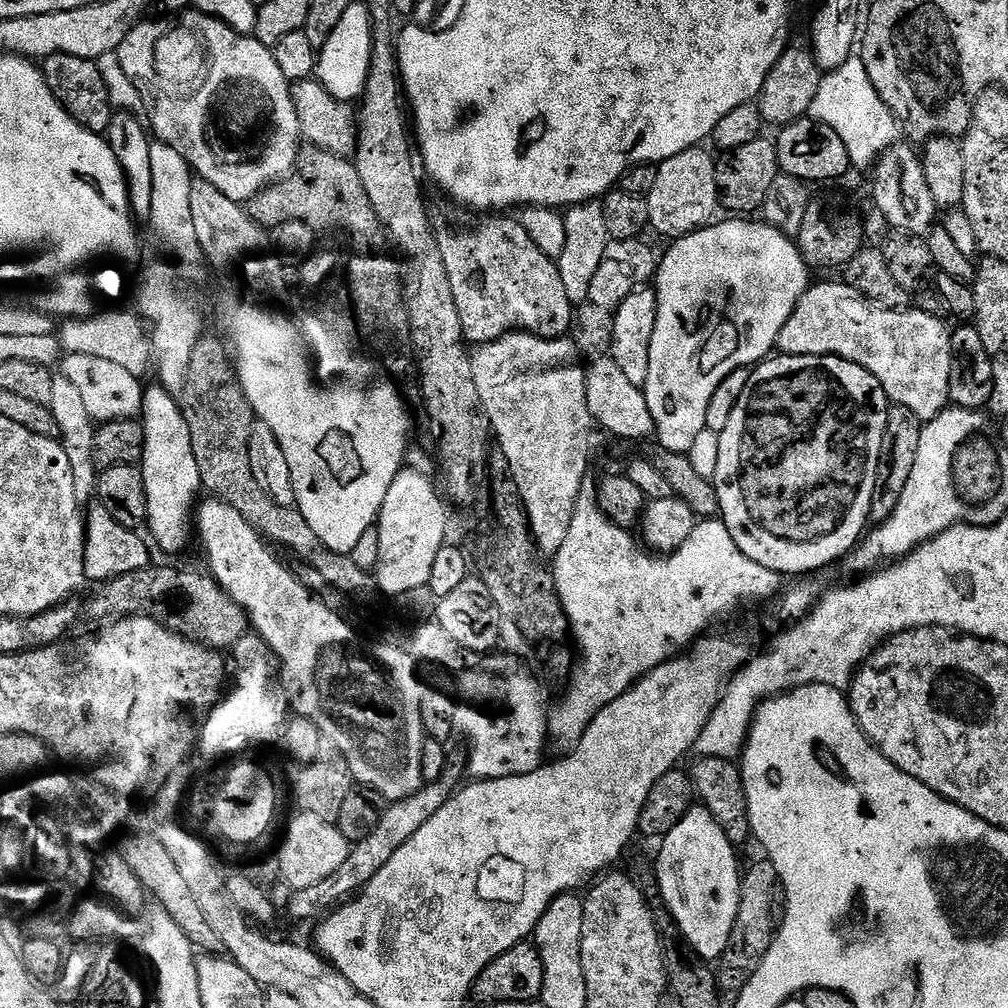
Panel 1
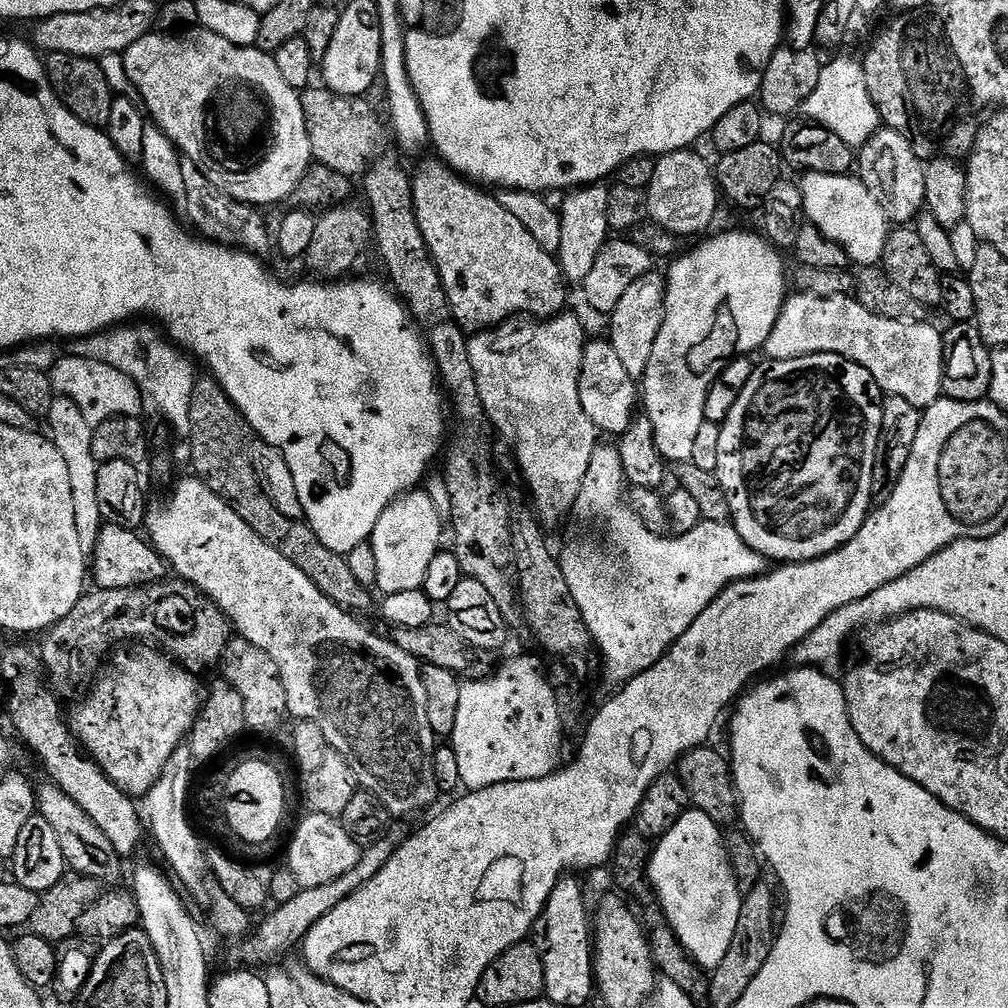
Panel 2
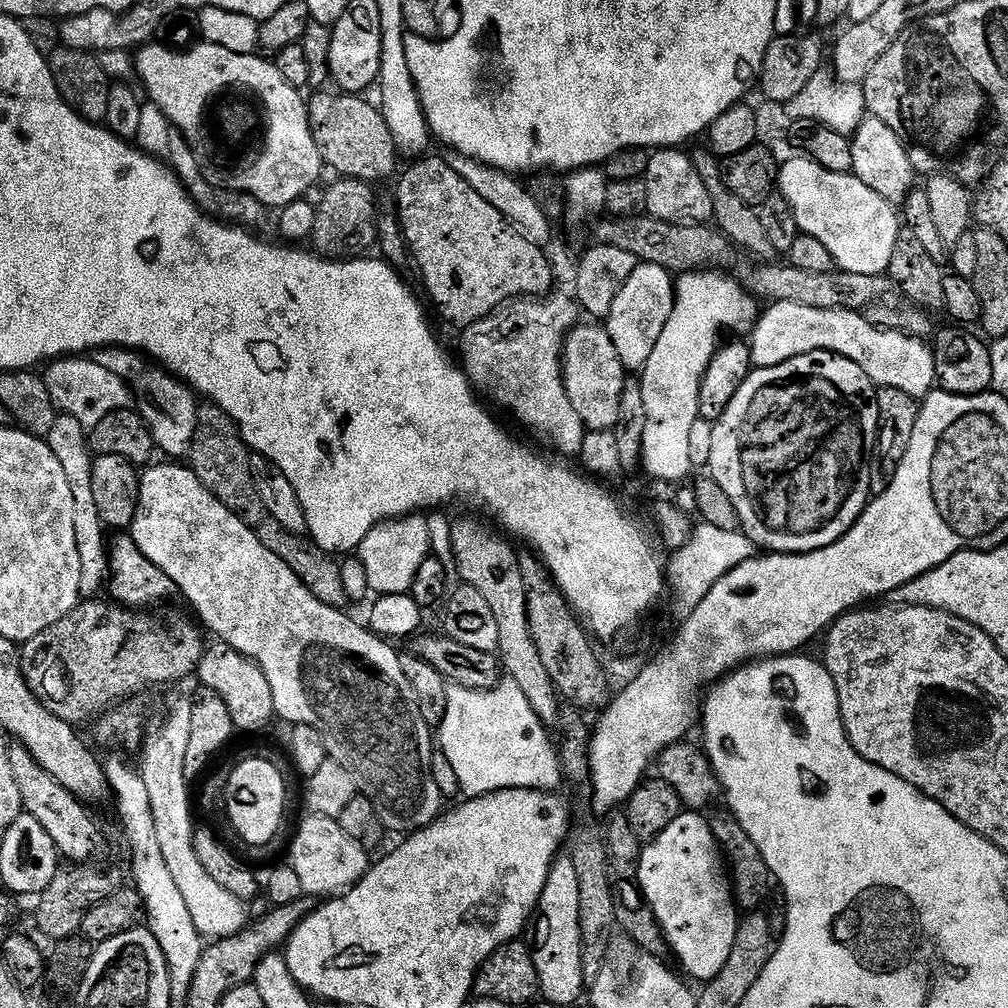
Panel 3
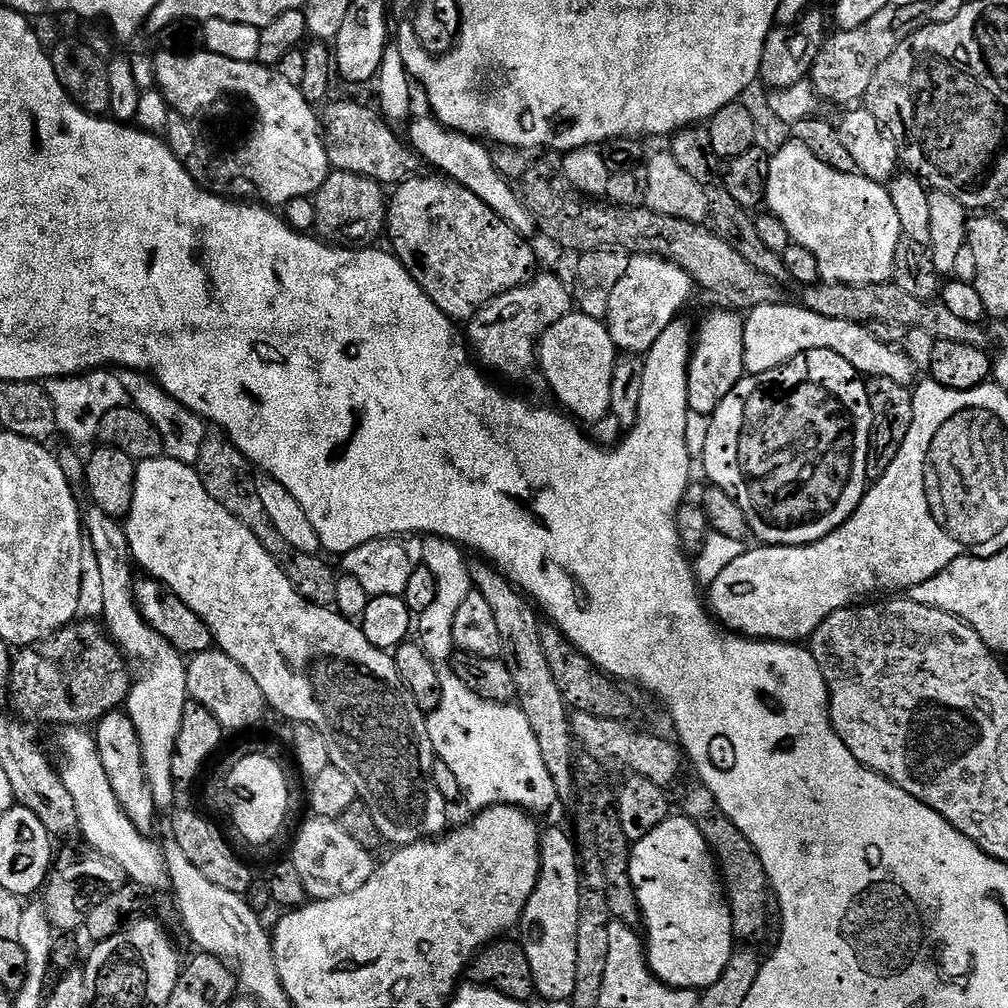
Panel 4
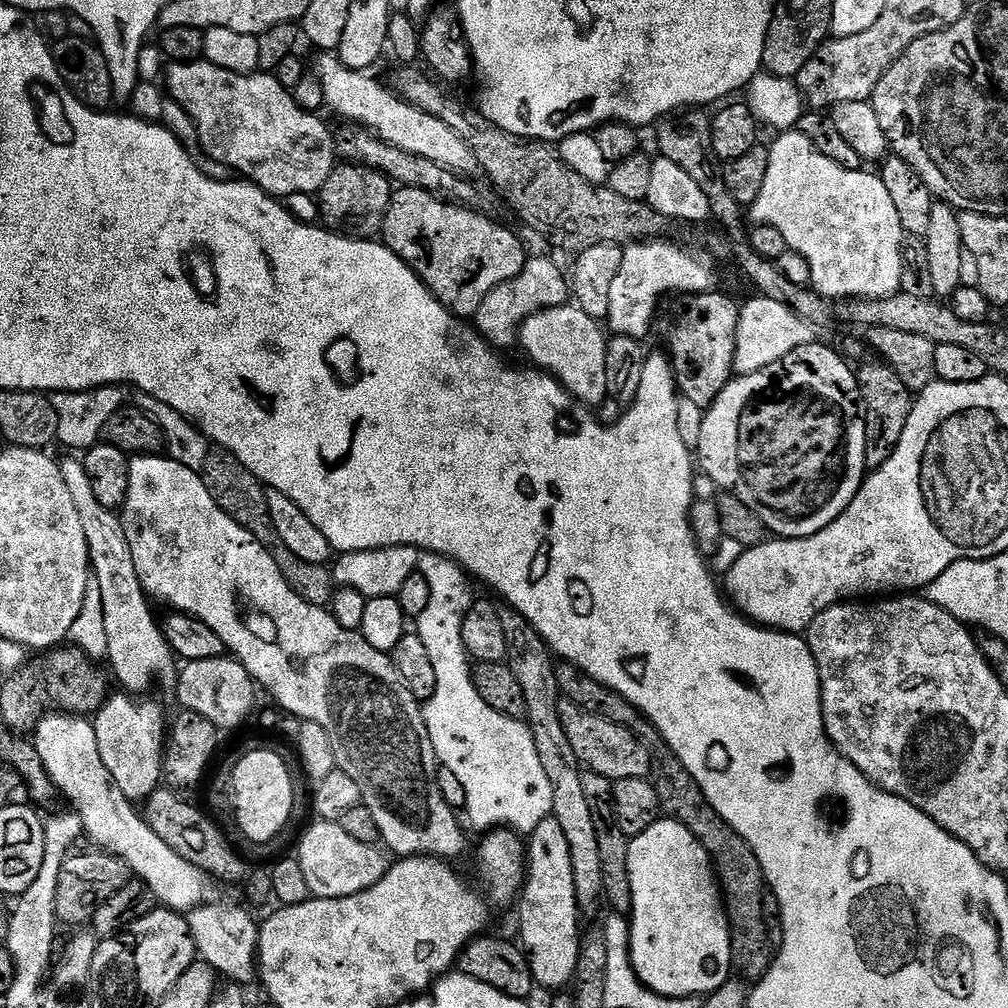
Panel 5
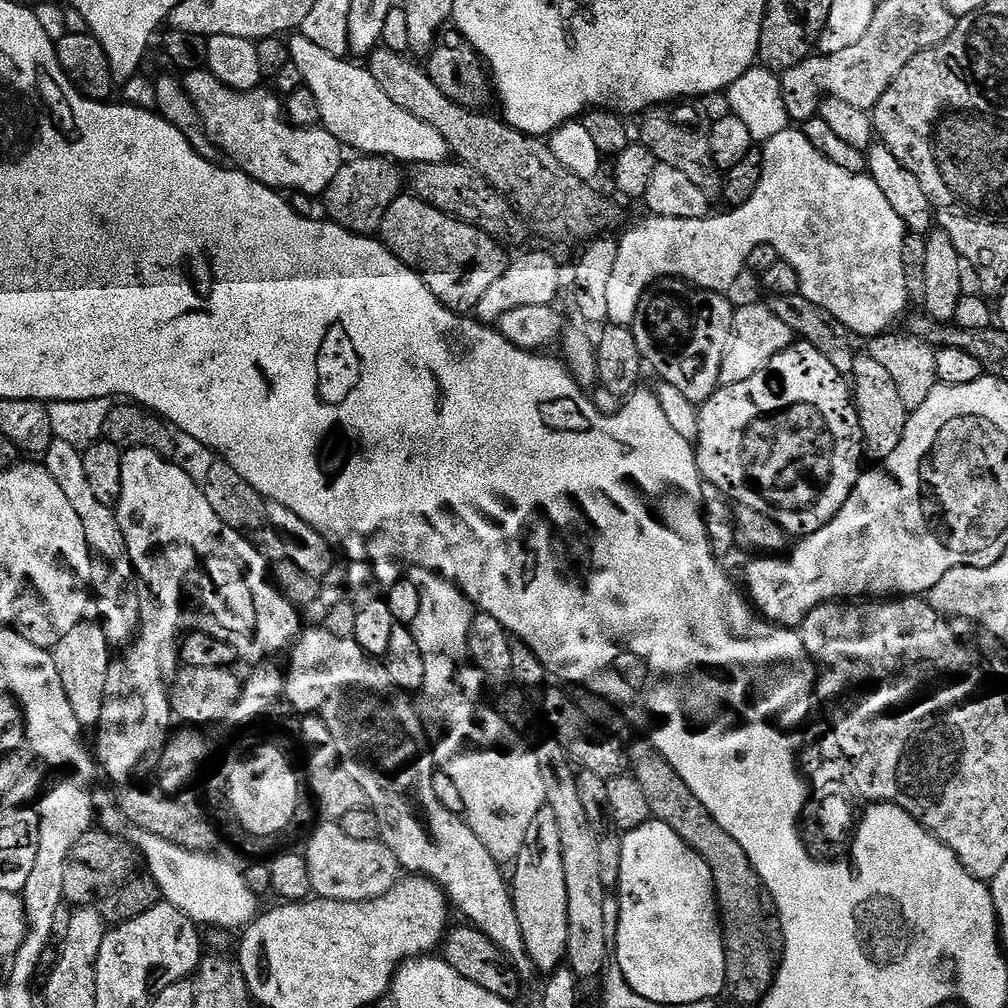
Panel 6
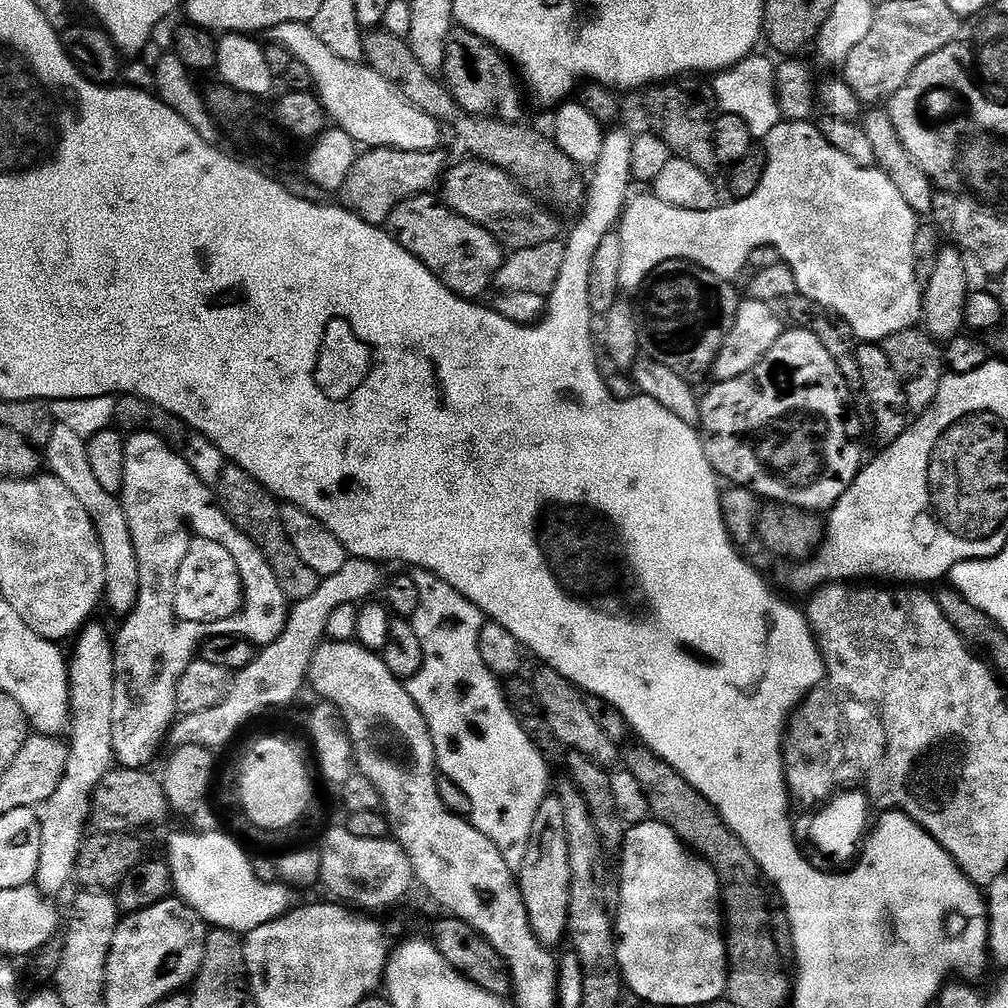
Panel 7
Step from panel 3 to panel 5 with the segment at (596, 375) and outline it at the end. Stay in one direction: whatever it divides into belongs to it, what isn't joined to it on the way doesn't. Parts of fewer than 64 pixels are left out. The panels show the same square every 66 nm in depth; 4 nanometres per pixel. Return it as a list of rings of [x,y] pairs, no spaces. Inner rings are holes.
[[[566,303],[560,308],[547,308],[544,312],[536,312],[530,318],[526,318],[526,322],[520,327],[518,333],[518,344],[519,347],[524,347],[525,354],[536,363],[533,365],[535,365],[537,369],[543,370],[547,372],[548,375],[554,377],[577,402],[585,406],[599,406],[603,404],[605,400],[609,399],[608,383],[606,382],[606,354],[608,353],[609,337],[607,335],[604,336],[603,331],[605,332],[605,329],[602,327],[601,321],[590,318],[590,314],[586,314],[581,308],[575,307],[571,303]]]

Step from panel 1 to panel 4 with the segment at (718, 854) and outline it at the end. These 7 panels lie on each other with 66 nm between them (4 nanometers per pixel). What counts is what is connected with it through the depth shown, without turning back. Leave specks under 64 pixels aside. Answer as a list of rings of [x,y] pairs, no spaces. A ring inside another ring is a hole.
[[[672,814],[644,838],[632,845],[630,878],[638,894],[642,928],[646,934],[647,962],[657,979],[672,988],[703,990],[726,970],[734,951],[732,911],[722,883],[716,857],[702,830],[683,814]]]

